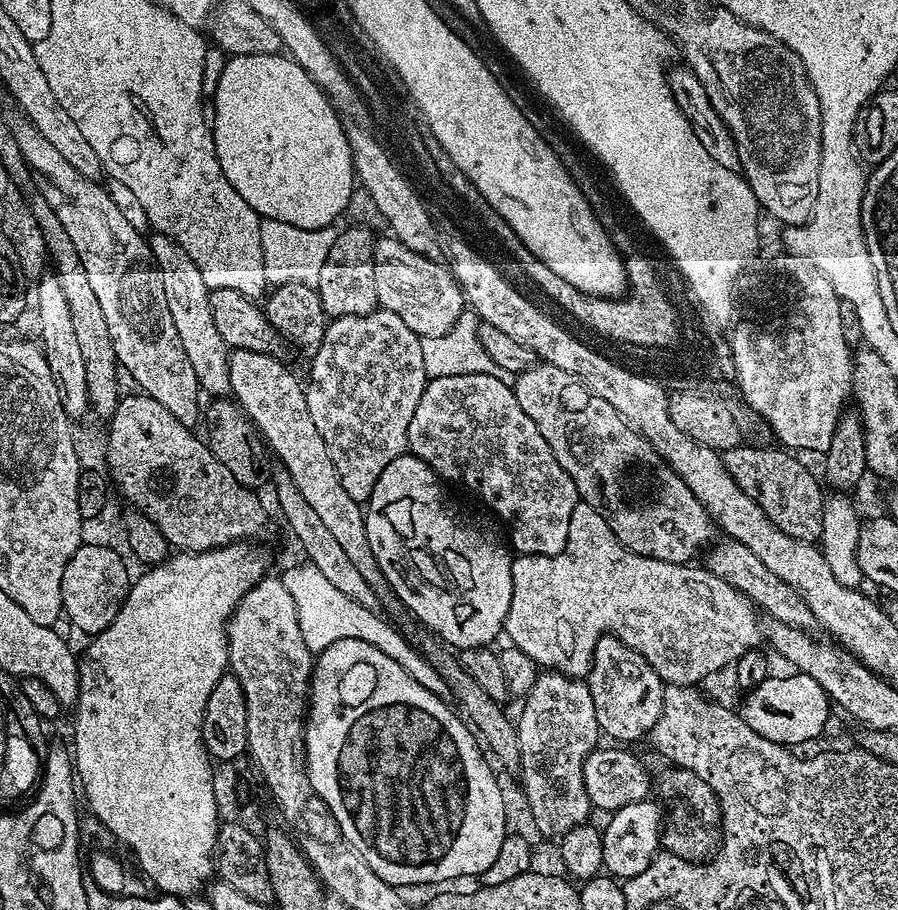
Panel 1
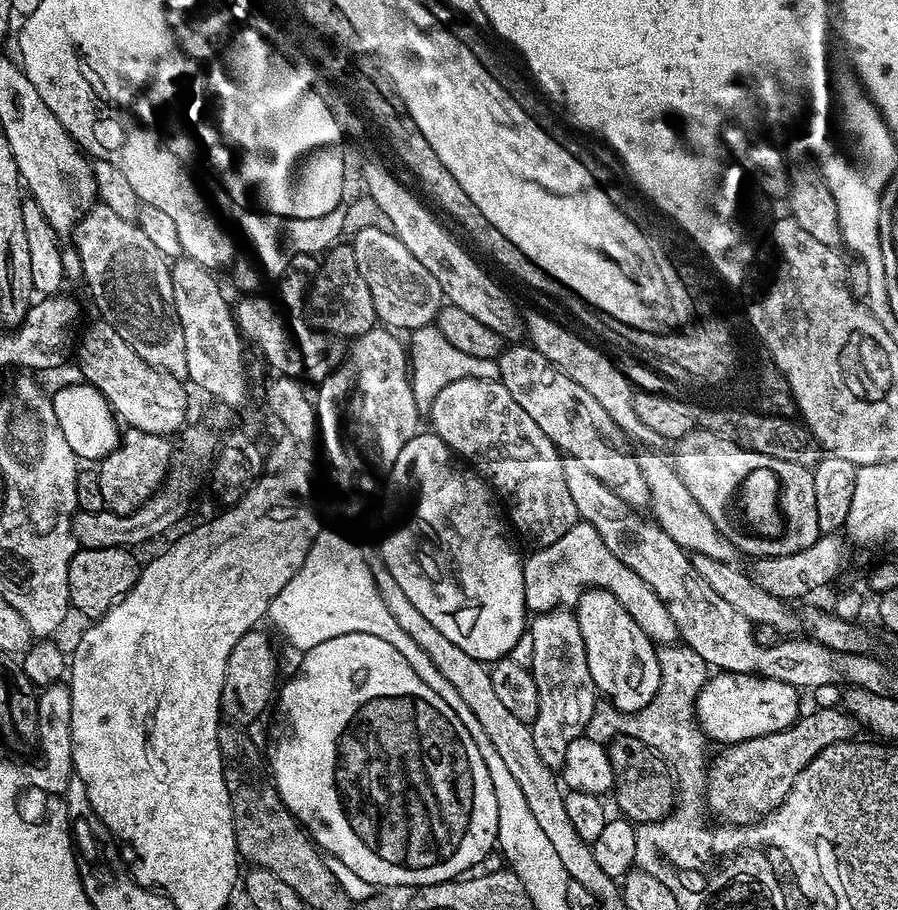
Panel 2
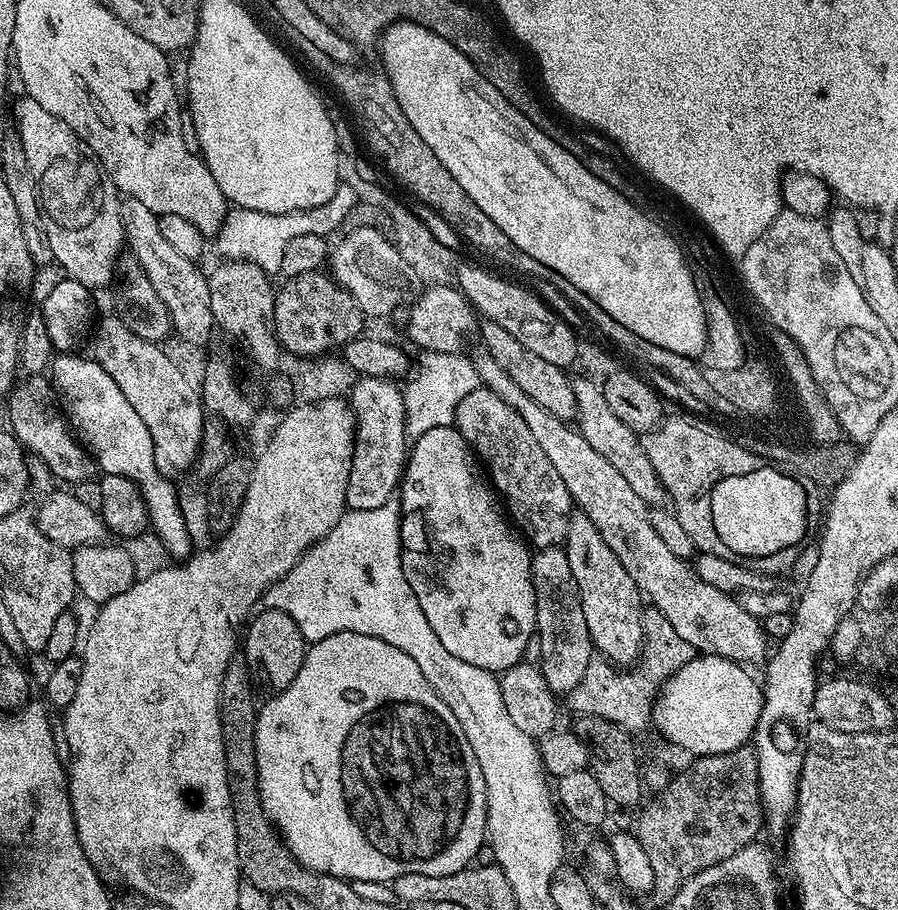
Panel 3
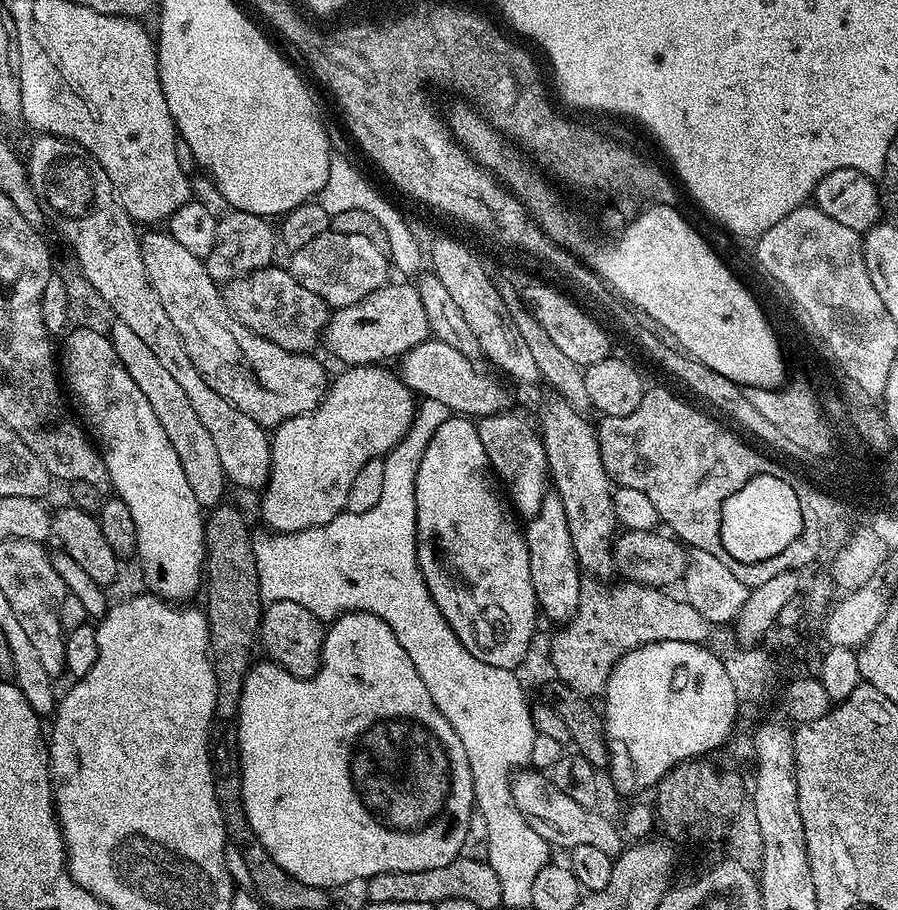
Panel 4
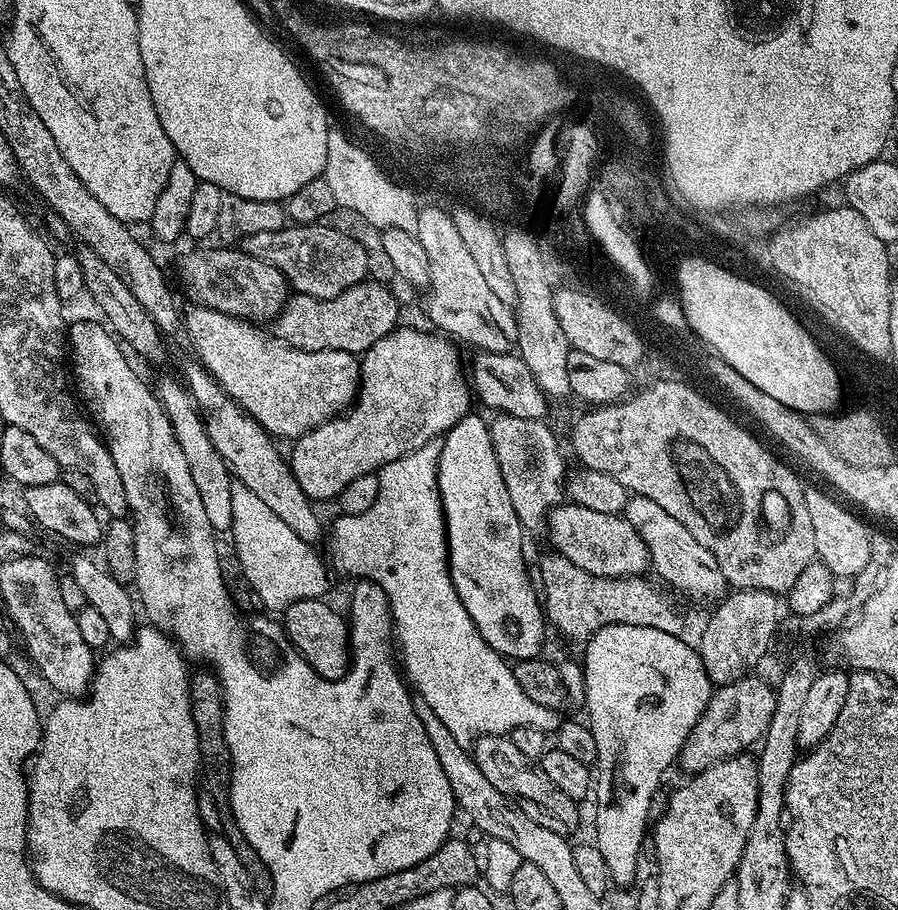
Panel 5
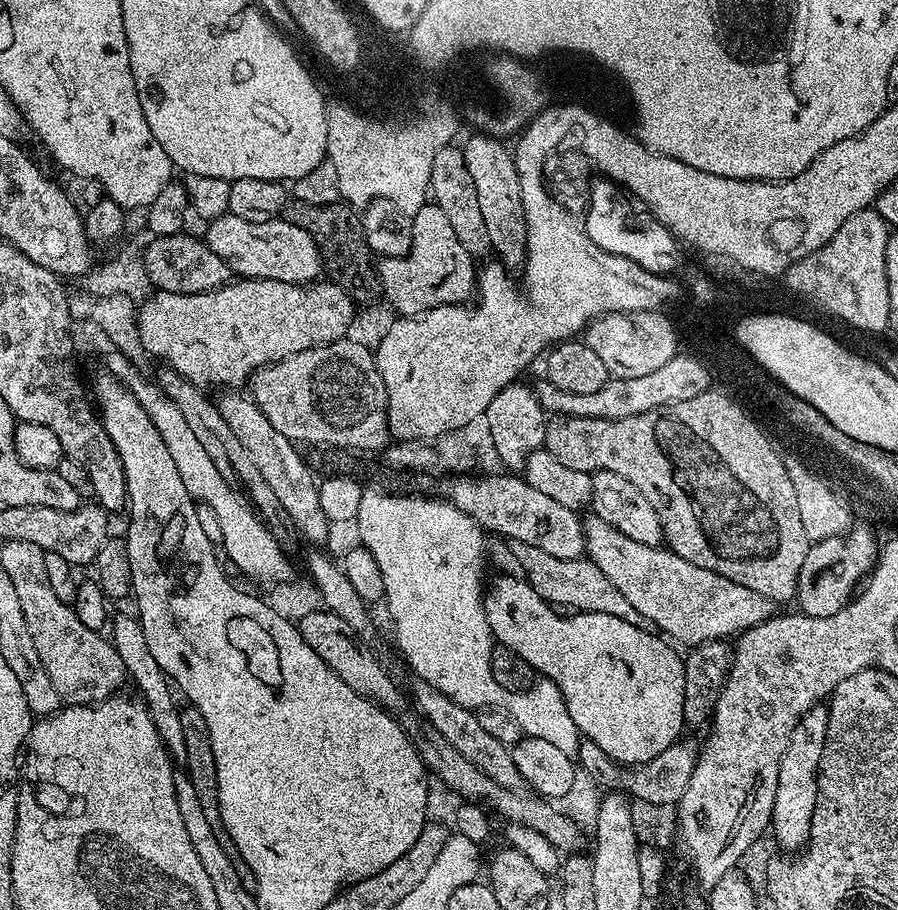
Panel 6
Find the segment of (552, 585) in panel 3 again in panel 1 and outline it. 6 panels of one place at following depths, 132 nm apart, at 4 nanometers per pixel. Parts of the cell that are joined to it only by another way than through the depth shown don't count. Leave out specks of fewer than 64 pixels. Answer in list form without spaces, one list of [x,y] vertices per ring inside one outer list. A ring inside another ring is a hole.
[[[544,670],[539,673],[541,676],[537,678],[532,684],[532,689],[528,692],[528,697],[524,700],[524,709],[520,712],[520,720],[515,721],[516,725],[516,737],[520,743],[520,766],[518,769],[518,775],[520,780],[524,783],[524,796],[528,799],[528,808],[532,811],[532,816],[536,819],[536,824],[544,832],[556,832],[555,834],[563,834],[578,827],[579,824],[589,823],[590,814],[593,815],[594,809],[590,798],[586,794],[586,786],[584,785],[584,779],[582,778],[582,770],[586,766],[586,758],[591,752],[594,751],[601,743],[602,733],[598,726],[598,714],[594,714],[594,698],[590,698],[590,690],[587,683],[583,679],[573,678],[566,676],[562,672],[553,672],[551,670]]]

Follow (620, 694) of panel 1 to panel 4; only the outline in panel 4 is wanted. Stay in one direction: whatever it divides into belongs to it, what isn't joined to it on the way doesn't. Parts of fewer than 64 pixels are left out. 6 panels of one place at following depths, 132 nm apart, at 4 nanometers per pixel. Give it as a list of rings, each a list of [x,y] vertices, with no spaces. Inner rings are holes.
[[[553,398],[540,408],[538,431],[544,441],[551,487],[562,502],[562,510],[566,510],[566,522],[570,526],[570,542],[574,542],[576,563],[589,577],[608,578],[604,576],[613,575],[614,572],[613,537],[618,532],[612,502],[614,484],[604,469],[597,431],[584,419],[565,400]]]

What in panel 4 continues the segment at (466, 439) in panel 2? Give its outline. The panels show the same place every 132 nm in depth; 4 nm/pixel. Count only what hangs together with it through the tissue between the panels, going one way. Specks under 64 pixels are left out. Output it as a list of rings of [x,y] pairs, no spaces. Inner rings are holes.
[[[509,410],[493,416],[481,416],[476,420],[476,429],[478,438],[482,438],[486,458],[492,463],[493,473],[498,477],[513,509],[521,517],[531,518],[536,515],[550,492],[546,450],[539,431],[533,425],[531,428],[522,417],[515,416],[514,413],[515,411]]]

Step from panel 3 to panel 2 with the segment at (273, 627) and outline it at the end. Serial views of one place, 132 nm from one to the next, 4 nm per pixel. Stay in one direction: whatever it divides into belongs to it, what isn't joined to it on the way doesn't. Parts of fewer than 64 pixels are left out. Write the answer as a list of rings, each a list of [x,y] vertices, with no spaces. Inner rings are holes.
[[[253,630],[242,634],[242,638],[238,638],[238,643],[234,645],[234,650],[230,650],[230,662],[226,662],[226,678],[222,686],[220,706],[223,719],[229,725],[248,726],[246,724],[254,723],[267,708],[269,711],[270,705],[278,692],[278,680],[276,684],[276,652],[272,649],[271,638],[260,631]]]

